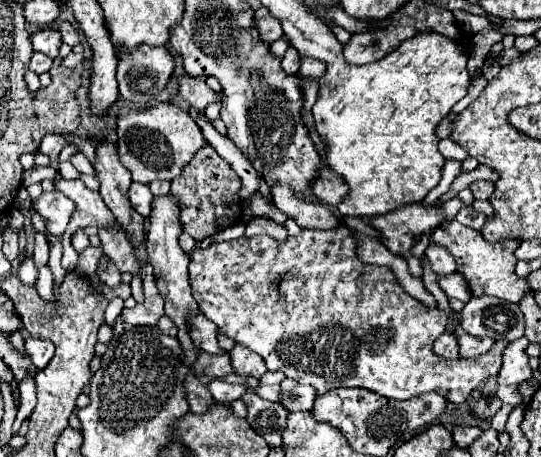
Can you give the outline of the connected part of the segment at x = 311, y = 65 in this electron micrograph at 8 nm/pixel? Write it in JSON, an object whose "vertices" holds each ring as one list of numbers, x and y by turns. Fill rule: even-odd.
{"vertices":[[302,58,302,66,300,66,298,76,312,78,312,80,320,80,322,74,324,74,324,68,326,66,322,66,322,62,316,62,314,58]]}

